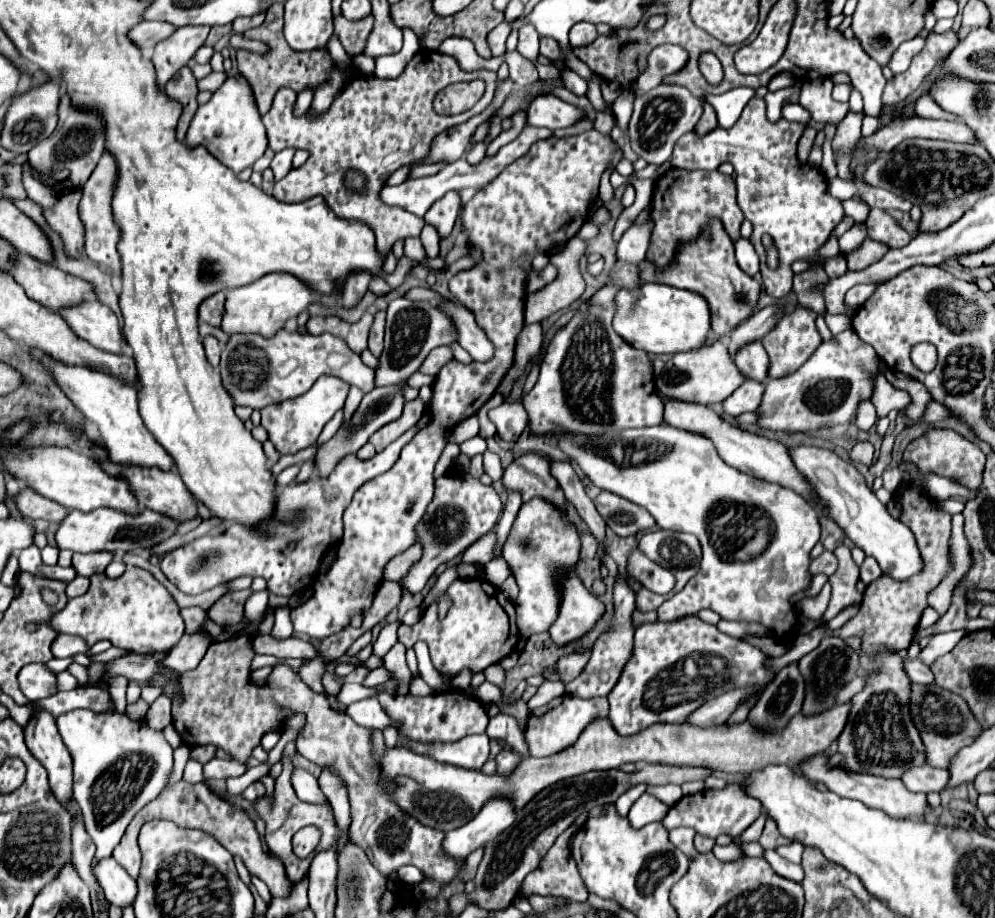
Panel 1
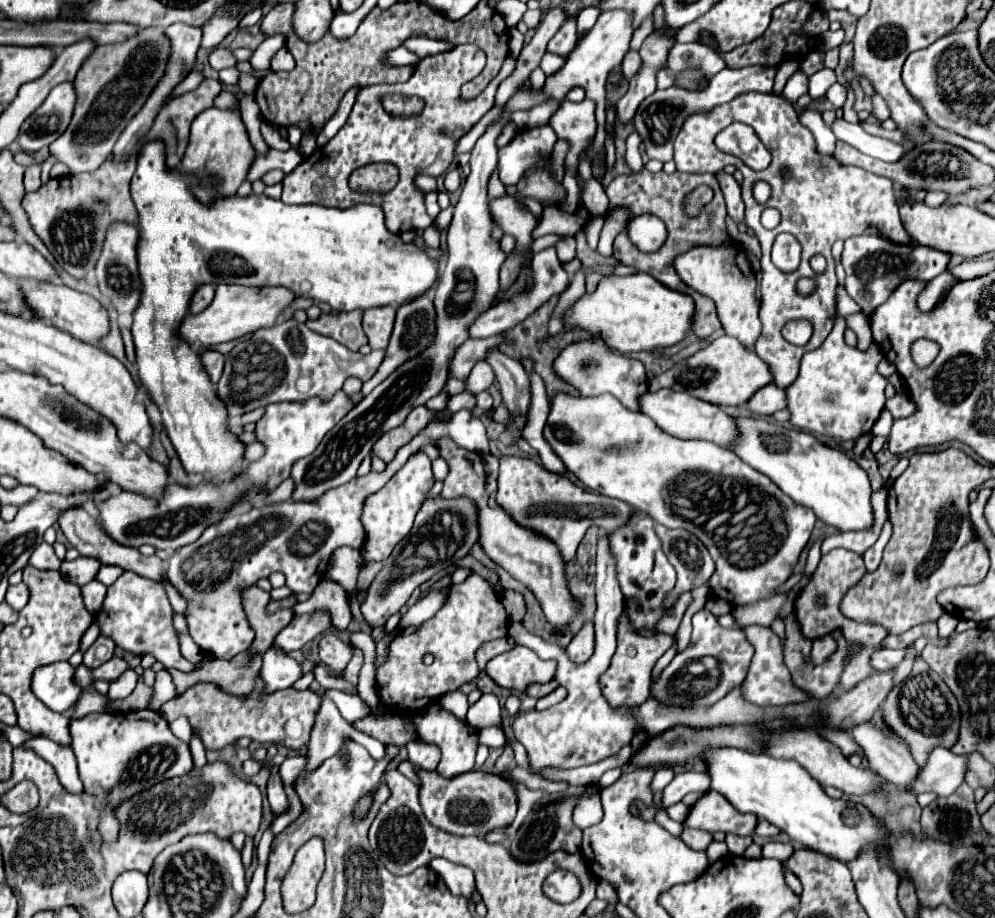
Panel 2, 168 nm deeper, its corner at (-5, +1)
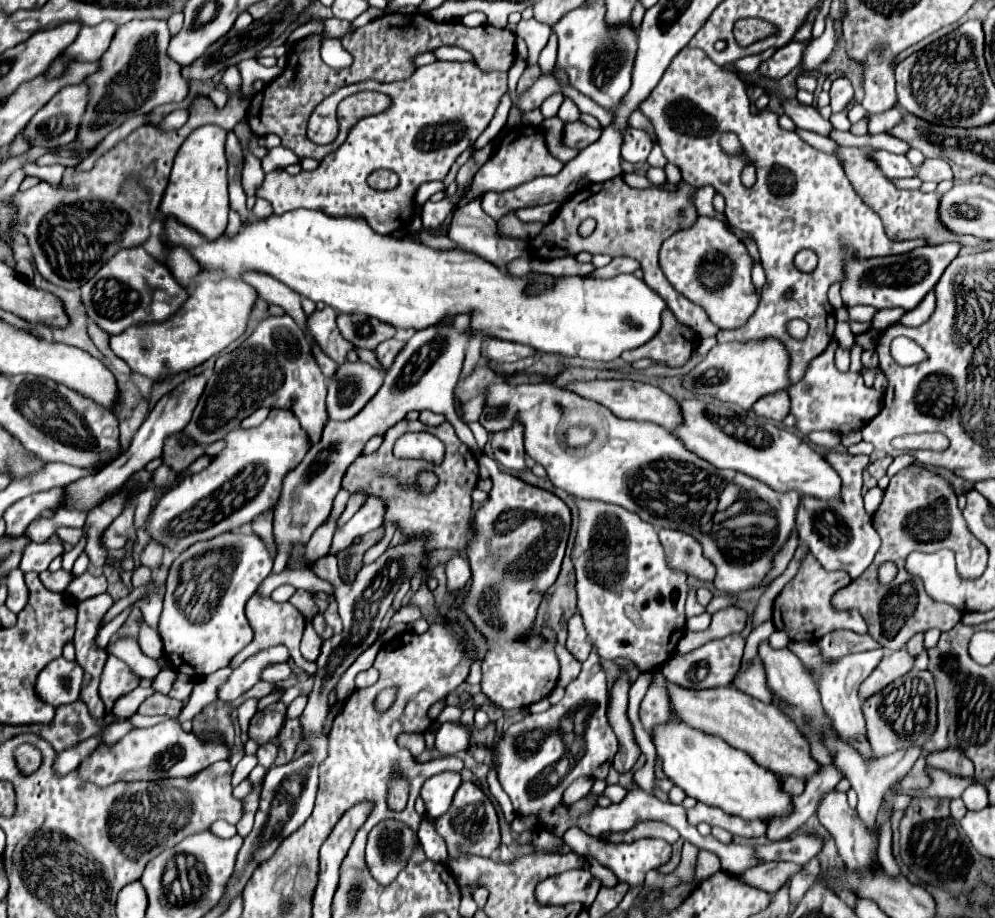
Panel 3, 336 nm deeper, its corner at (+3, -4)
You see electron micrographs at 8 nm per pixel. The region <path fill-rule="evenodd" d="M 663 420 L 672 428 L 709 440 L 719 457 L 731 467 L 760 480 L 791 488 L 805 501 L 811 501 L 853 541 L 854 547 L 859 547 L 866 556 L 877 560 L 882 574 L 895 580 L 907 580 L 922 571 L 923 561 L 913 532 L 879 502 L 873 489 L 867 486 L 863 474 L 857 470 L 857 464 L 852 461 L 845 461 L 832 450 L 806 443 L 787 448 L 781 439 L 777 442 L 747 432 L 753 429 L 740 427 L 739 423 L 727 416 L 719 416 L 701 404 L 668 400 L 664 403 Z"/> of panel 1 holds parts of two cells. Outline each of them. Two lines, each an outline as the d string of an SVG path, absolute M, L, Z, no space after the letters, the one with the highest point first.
M671 399L664 403L663 420L672 428L684 430L709 440L719 457L731 467L738 468L741 472L760 478L760 480L767 480L767 482L791 488L800 494L805 501L811 501L811 487L803 475L795 469L788 448L784 446L781 439L777 442L777 440L769 440L765 436L747 432L753 429L740 427L739 423L733 422L727 416L719 416L708 406L682 402L681 400Z
M802 443L788 448L795 469L807 480L812 491L811 503L822 509L842 533L866 556L877 560L882 574L895 580L907 580L922 571L923 561L913 532L895 518L867 486L857 464L845 461L837 453Z

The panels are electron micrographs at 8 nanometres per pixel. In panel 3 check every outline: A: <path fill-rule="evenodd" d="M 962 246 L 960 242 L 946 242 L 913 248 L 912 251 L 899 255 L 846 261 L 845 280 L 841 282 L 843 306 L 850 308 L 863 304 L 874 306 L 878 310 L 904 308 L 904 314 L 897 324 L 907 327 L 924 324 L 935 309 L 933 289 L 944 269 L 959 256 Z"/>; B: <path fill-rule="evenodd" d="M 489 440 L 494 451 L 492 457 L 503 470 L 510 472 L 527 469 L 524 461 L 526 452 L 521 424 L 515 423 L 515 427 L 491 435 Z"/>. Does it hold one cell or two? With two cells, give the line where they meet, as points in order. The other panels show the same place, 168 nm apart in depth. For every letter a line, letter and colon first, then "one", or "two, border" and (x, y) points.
A: two, border (932, 291), (913, 308), (905, 311)
B: one

